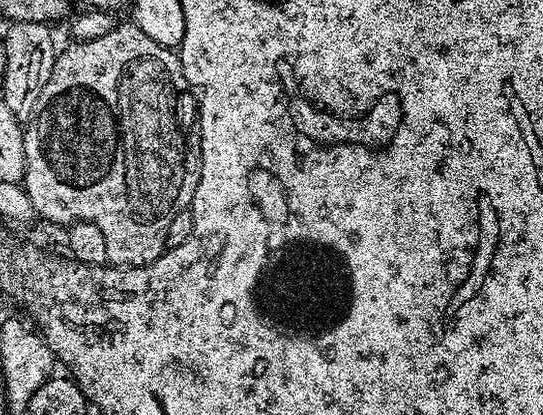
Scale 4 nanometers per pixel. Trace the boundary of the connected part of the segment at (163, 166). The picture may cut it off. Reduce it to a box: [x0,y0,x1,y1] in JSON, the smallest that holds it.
[21,22,199,268]

